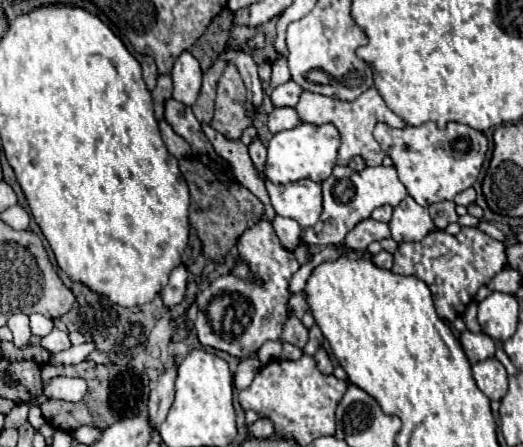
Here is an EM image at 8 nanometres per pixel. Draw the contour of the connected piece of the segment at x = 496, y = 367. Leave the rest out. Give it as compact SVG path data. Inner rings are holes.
M497 358L477 362L473 366L473 378L489 400L501 400L507 394L507 372Z

